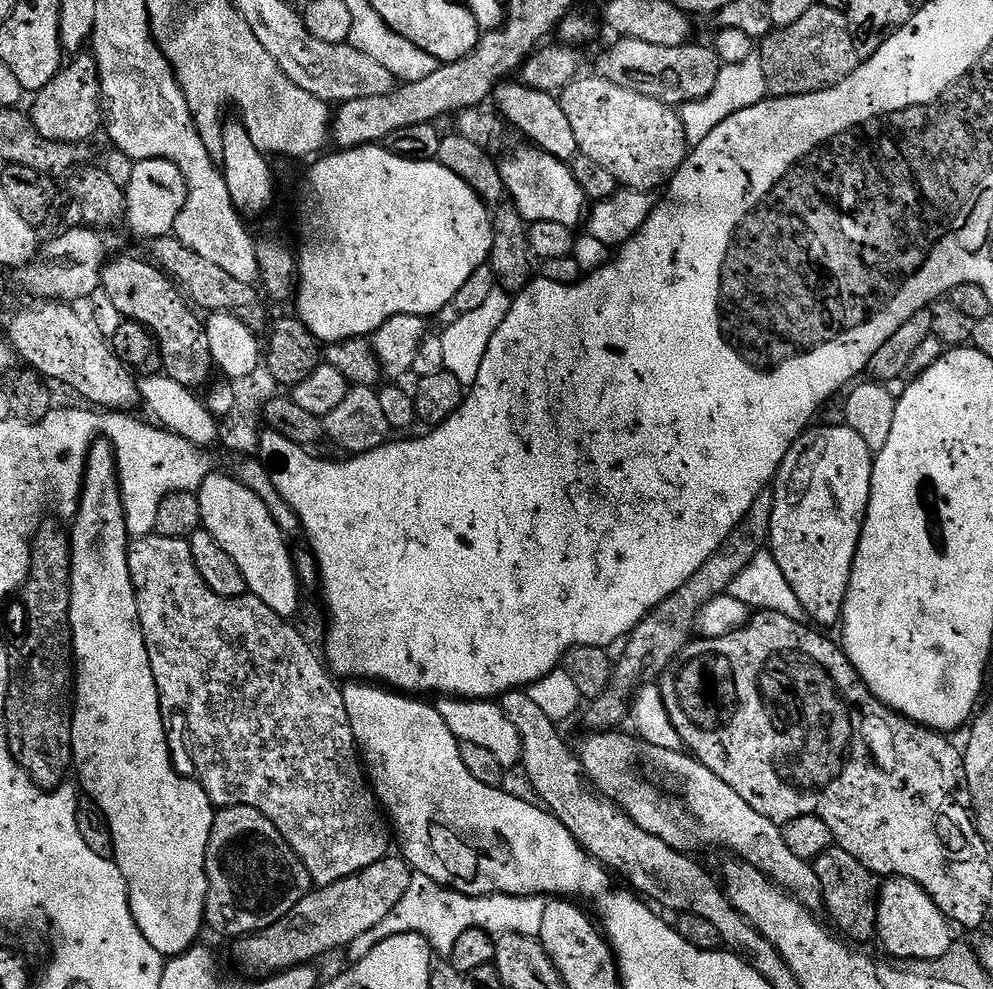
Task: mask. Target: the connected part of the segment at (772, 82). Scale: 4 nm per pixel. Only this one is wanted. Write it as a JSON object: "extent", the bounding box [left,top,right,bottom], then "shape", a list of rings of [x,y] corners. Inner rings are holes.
{"extent":[758,2,858,97],"shape":[[[816,2],[798,22],[785,28],[776,28],[763,37],[758,55],[762,58],[762,70],[766,74],[768,91],[773,97],[805,96],[811,92],[820,92],[834,84],[841,84],[858,67],[858,57],[854,50],[854,38],[850,34],[850,22],[839,8],[827,8],[824,3]]]}

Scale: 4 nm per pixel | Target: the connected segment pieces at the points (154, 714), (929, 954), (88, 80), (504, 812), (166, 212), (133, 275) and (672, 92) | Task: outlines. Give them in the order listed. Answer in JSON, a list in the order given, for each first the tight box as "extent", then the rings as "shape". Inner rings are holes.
[{"extent":[70,439,216,958],"shape":[[[97,439],[88,451],[88,467],[84,469],[84,488],[80,492],[80,502],[76,505],[76,514],[70,524],[70,539],[72,542],[72,605],[70,606],[70,626],[72,627],[72,650],[74,653],[74,707],[72,709],[72,758],[74,772],[80,775],[84,783],[87,799],[93,800],[104,811],[108,825],[112,831],[112,841],[116,847],[114,859],[116,865],[128,883],[128,897],[130,910],[134,914],[134,922],[138,922],[138,930],[146,934],[146,942],[158,950],[158,954],[165,958],[180,956],[197,943],[200,928],[205,927],[204,903],[208,893],[208,876],[204,873],[206,850],[210,842],[210,830],[216,817],[214,805],[206,794],[206,790],[195,779],[187,780],[176,773],[172,765],[172,756],[168,753],[168,732],[164,729],[165,713],[160,706],[158,686],[154,682],[154,674],[150,666],[148,651],[144,645],[144,635],[140,629],[138,606],[136,605],[136,591],[130,578],[128,569],[128,518],[124,514],[124,499],[120,497],[120,480],[116,476],[116,451],[107,439]]]},{"extent":[876,878,954,960],"shape":[[[899,878],[885,879],[878,892],[876,909],[879,924],[878,940],[879,943],[884,943],[884,948],[888,951],[885,953],[889,957],[897,960],[937,960],[942,958],[942,954],[946,954],[946,950],[952,948],[954,937],[952,937],[953,929],[950,927],[950,922],[944,917],[942,910],[938,910],[935,902],[914,881]]]},{"extent":[30,54,102,144],"shape":[[[80,54],[61,67],[60,73],[40,92],[35,93],[30,111],[32,124],[42,134],[42,138],[50,138],[54,142],[70,142],[78,144],[81,142],[91,141],[91,136],[102,128],[102,101],[100,99],[100,75],[96,59],[90,54]]]},{"extent":[342,682,601,898],"shape":[[[348,682],[343,685],[342,691],[346,702],[346,714],[350,717],[350,730],[354,730],[356,750],[360,753],[368,782],[371,784],[373,792],[376,793],[376,799],[379,800],[381,809],[386,813],[395,835],[396,832],[400,835],[401,850],[399,849],[399,851],[402,853],[403,859],[407,860],[419,875],[438,882],[451,892],[461,892],[464,896],[580,898],[576,896],[594,896],[599,892],[601,867],[584,851],[584,847],[575,840],[574,835],[570,834],[566,830],[566,826],[539,803],[531,804],[528,800],[519,800],[518,797],[504,792],[503,787],[491,788],[478,782],[478,778],[474,778],[474,774],[470,774],[470,770],[466,770],[466,762],[462,762],[460,741],[454,738],[454,734],[450,734],[450,726],[446,726],[446,722],[442,722],[442,718],[431,703],[423,704],[420,701],[423,699],[413,698],[411,695],[401,694],[395,690],[389,690],[387,687],[377,686],[372,682]]]},{"extent":[124,160,188,241],"shape":[[[138,160],[131,165],[132,173],[124,188],[126,221],[128,228],[136,236],[148,236],[149,241],[167,236],[175,229],[178,214],[188,197],[186,180],[174,162],[169,160]]]},{"extent":[102,256,214,389],"shape":[[[132,256],[109,259],[102,273],[102,292],[108,295],[113,310],[124,315],[121,317],[125,321],[142,324],[151,330],[162,350],[163,375],[174,378],[174,382],[187,388],[199,389],[199,384],[209,383],[208,375],[214,372],[205,321],[195,316],[197,313],[179,287],[155,263],[145,260],[135,260]]]},{"extent":[594,38,722,106],"shape":[[[623,38],[615,42],[617,44],[613,48],[601,54],[594,68],[595,75],[601,76],[606,82],[614,82],[614,86],[634,90],[634,94],[642,94],[646,98],[654,98],[673,106],[701,100],[710,94],[710,90],[714,90],[714,82],[718,80],[722,67],[715,47],[708,45],[707,48],[697,42],[686,43],[680,48],[653,46],[651,42]]]}]

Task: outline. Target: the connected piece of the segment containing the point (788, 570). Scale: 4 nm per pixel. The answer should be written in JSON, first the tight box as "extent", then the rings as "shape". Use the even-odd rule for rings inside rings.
{"extent":[769,424,874,629],"shape":[[[843,424],[829,428],[820,426],[817,432],[809,431],[807,435],[796,441],[792,449],[786,454],[786,458],[780,464],[780,470],[776,473],[774,481],[774,493],[776,501],[774,502],[772,529],[769,532],[770,551],[772,557],[778,562],[778,566],[782,570],[782,574],[786,574],[786,582],[790,582],[790,590],[794,590],[794,594],[798,594],[798,602],[802,602],[805,617],[813,625],[819,626],[821,629],[828,628],[831,624],[839,625],[844,614],[844,603],[846,602],[846,594],[850,586],[850,578],[852,577],[852,567],[854,566],[854,558],[858,554],[858,546],[860,545],[860,535],[864,529],[864,520],[868,517],[868,503],[872,497],[872,466],[874,463],[874,453],[868,449],[866,442],[862,442],[854,429]]]}

